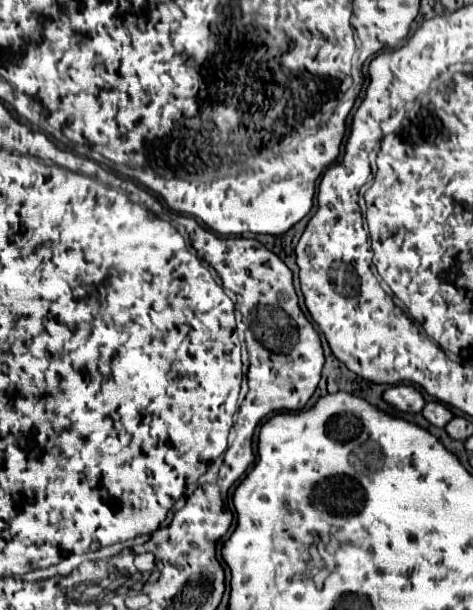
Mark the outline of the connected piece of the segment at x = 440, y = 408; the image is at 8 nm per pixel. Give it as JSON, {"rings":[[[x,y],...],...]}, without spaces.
{"rings":[[[430,401],[430,403],[426,403],[424,409],[422,409],[422,415],[426,417],[428,423],[432,423],[432,425],[436,425],[436,427],[444,427],[444,425],[454,417],[454,415],[450,413],[450,409],[448,409],[446,405],[442,405],[440,401]]]}

